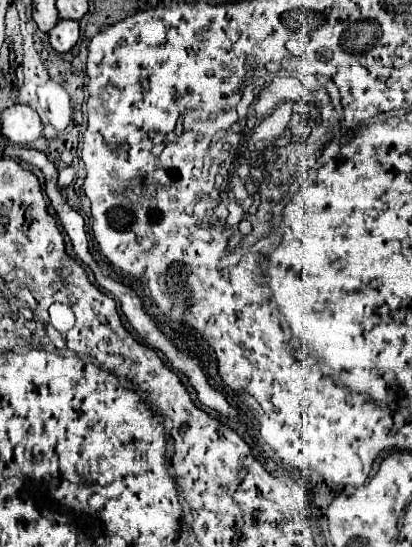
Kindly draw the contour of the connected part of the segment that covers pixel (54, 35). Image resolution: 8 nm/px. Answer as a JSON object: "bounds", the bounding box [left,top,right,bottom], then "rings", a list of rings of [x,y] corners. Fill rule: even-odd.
{"bounds":[47,21,79,53],"rings":[[[57,21],[57,25],[47,35],[55,51],[67,53],[79,39],[79,23],[77,21]]]}

